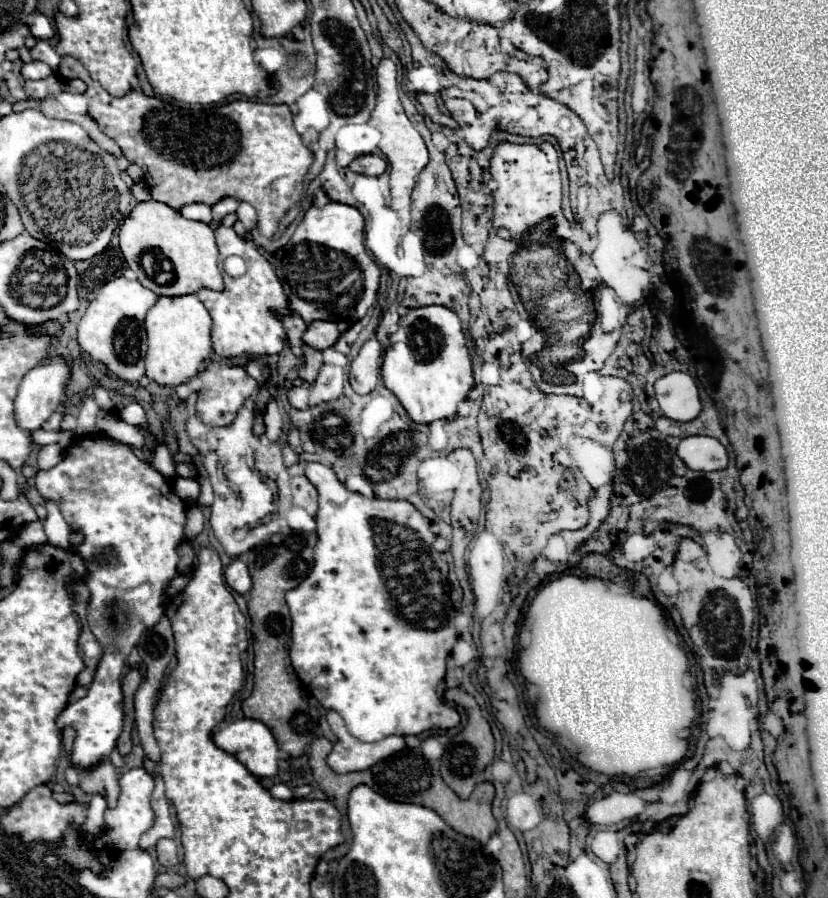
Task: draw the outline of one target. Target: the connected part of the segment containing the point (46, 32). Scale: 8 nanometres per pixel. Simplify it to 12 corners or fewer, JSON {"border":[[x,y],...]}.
{"border":[[34,12],[30,30],[36,38],[48,40],[54,36],[52,22]]}

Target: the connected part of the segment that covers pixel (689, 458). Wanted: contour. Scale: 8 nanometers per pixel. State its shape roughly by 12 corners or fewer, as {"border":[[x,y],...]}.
{"border":[[690,436],[678,446],[688,468],[724,470],[728,452],[712,436]]}

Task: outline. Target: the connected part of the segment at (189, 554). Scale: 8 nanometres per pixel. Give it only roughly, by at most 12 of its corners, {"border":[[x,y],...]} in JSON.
{"border":[[187,540],[178,547],[177,573],[190,571],[195,551]]}

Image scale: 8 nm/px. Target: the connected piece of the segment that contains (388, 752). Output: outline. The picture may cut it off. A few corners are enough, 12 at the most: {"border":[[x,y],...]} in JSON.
{"border":[[328,712],[338,738],[328,766],[338,774],[366,770],[406,746],[402,736],[372,744],[348,734],[338,712]]}

